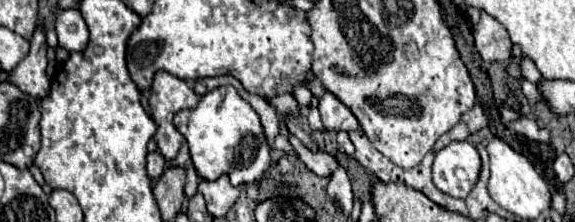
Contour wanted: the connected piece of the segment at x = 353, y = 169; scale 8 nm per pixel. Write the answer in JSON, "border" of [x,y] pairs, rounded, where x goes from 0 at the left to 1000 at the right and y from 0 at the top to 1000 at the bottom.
{"border":[[[588,676],[581,712],[588,721],[588,739],[591,739],[595,757],[602,757],[605,802],[609,802],[609,820],[612,820],[616,892],[619,892],[619,901],[626,901],[626,892],[637,901],[637,892],[643,892],[643,847],[647,847],[647,829],[654,820],[654,802],[650,802],[647,784],[640,784],[616,712],[609,712],[609,703],[598,694],[595,676]]]}

